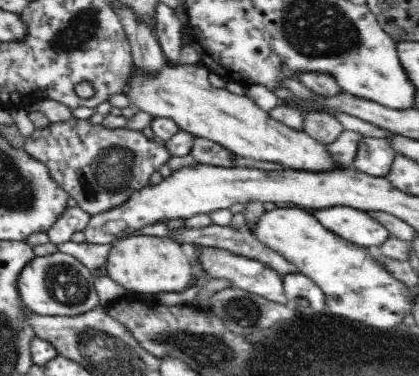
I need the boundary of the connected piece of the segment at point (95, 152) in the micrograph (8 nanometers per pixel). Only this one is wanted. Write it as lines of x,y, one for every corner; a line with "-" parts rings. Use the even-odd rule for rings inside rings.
73,116
68,121
52,121
36,128
30,136
25,137
22,147
50,166
53,177
77,200
77,205
92,215
126,201
134,191
148,186
151,175
158,172
160,166
171,157
166,141
156,135
148,137
143,130
112,128
104,123
94,123
90,118
78,119

